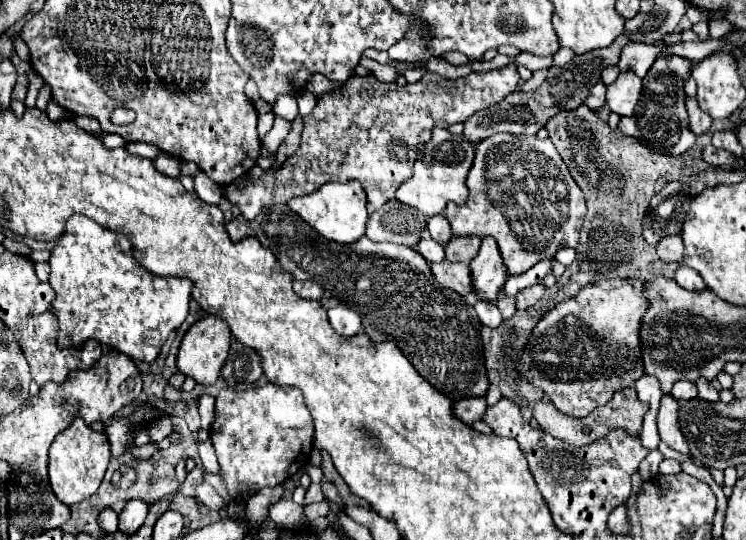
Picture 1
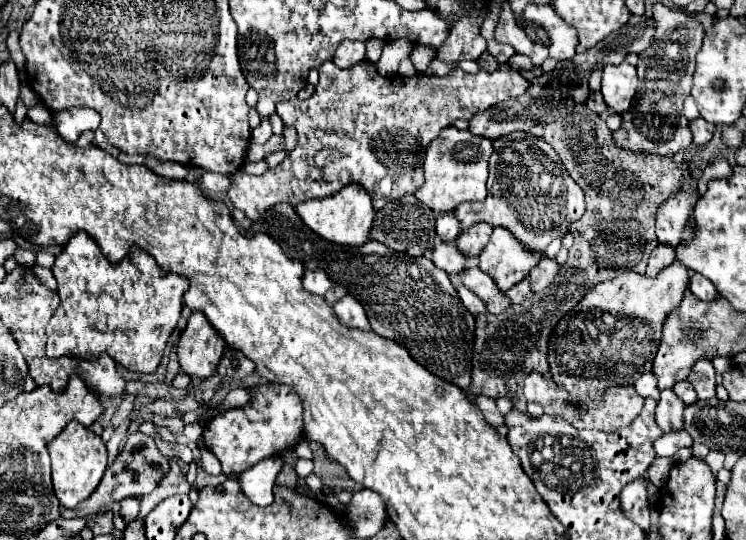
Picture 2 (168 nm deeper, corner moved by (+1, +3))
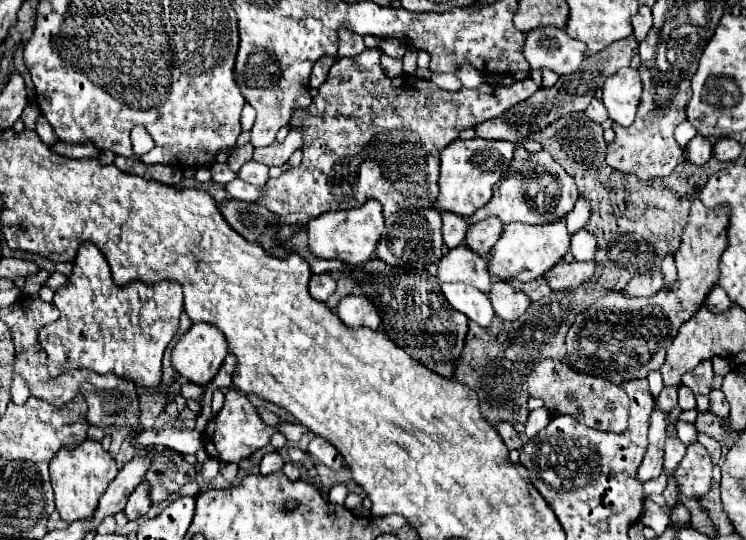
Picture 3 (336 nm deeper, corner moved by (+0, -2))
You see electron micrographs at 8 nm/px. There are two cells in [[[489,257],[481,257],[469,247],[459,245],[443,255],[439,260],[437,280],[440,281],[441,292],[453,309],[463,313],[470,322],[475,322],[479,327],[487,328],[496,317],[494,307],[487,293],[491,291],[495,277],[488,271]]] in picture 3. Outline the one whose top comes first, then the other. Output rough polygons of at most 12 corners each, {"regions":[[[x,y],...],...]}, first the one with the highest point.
{"regions":[[[461,244],[439,260],[440,283],[465,283],[487,294],[489,257]],[[440,283],[453,309],[487,328],[489,296],[465,283]]]}

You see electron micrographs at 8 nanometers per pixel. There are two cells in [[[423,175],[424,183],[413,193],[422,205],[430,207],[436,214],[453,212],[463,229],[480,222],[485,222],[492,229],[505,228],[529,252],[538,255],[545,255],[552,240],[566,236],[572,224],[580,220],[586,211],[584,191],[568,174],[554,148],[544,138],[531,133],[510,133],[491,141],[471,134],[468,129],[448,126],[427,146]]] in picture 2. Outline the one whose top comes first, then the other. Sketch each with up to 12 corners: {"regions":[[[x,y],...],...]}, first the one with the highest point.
{"regions":[[[443,128],[413,196],[433,212],[486,199],[493,141]],[[542,137],[495,138],[486,199],[463,229],[502,227],[544,256],[586,211]]]}

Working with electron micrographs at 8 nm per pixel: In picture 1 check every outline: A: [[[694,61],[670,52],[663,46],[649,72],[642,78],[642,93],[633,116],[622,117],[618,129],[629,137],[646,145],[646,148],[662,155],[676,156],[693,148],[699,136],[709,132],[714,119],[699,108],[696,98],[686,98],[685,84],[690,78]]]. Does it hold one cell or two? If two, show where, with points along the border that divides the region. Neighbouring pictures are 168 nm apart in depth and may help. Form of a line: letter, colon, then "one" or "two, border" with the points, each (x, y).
A: two, border (686, 98), (685, 108), (688, 128), (696, 138)

